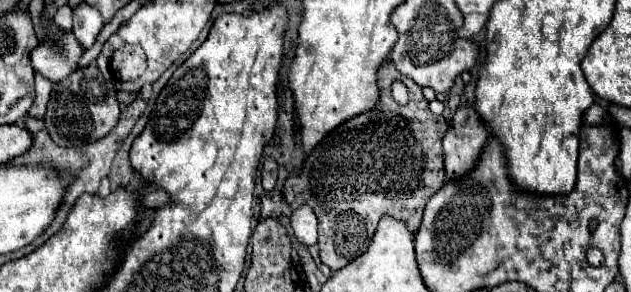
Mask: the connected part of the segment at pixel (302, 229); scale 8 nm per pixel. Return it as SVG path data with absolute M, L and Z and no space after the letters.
M303 205L291 215L291 227L295 237L309 245L317 243L317 217L313 215L313 210L308 205Z

